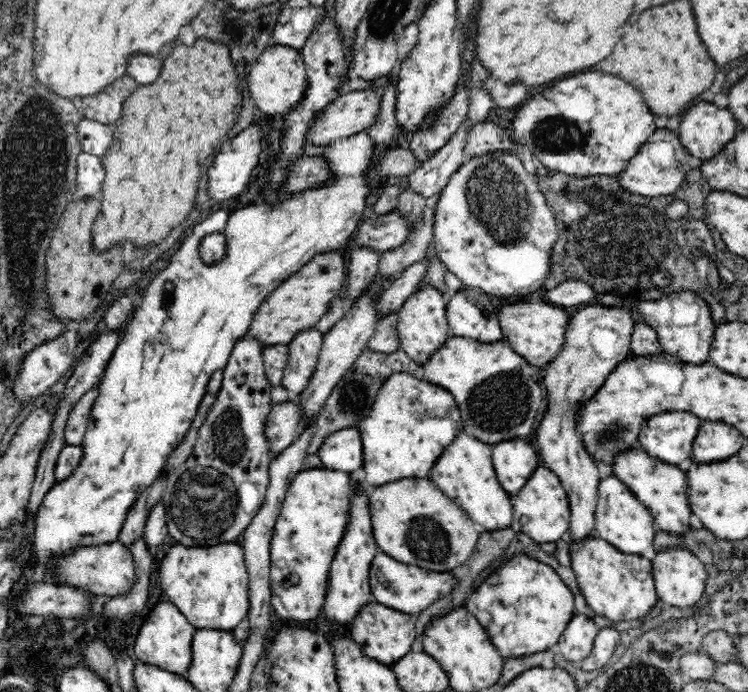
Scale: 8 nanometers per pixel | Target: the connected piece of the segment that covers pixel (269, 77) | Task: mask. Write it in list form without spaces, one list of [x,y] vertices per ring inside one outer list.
[[[273,44],[264,50],[248,74],[250,96],[262,112],[274,114],[273,117],[285,115],[303,97],[306,84],[306,65],[301,52],[280,44]]]

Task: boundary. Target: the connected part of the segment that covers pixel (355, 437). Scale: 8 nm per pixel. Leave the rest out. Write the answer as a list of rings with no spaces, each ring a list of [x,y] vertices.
[[[343,428],[330,433],[317,452],[324,469],[350,474],[362,467],[362,442],[358,432],[356,428]]]

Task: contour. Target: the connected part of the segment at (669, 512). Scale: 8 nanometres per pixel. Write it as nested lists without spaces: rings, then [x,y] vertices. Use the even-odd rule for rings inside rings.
[[[635,446],[616,454],[612,474],[620,479],[634,493],[634,496],[648,508],[654,517],[657,530],[669,535],[682,537],[691,530],[692,509],[688,503],[688,479],[677,465],[669,465],[651,457],[644,449]]]

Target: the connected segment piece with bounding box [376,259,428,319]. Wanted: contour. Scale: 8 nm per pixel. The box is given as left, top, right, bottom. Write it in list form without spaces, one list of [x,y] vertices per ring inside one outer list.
[[[425,259],[402,270],[388,284],[387,290],[376,297],[376,309],[378,310],[377,316],[379,316],[379,319],[388,314],[394,314],[396,310],[400,309],[402,304],[406,302],[406,298],[410,298],[414,292],[421,288],[420,284],[422,284],[426,272],[428,272],[428,262]]]

